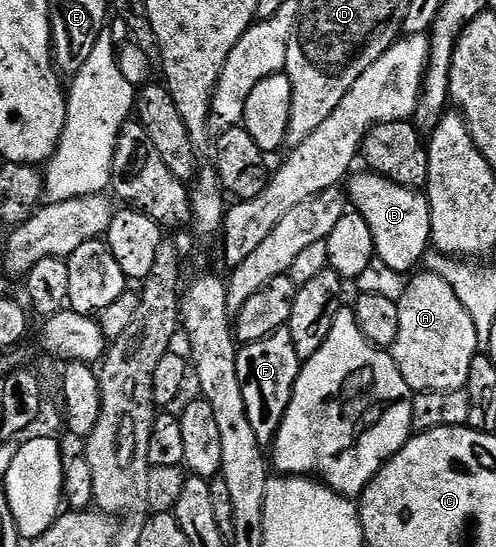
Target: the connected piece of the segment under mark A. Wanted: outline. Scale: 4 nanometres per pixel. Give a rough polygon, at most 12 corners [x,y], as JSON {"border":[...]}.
{"border":[[440,275],[397,301],[396,368],[414,392],[464,390],[476,324]]}

